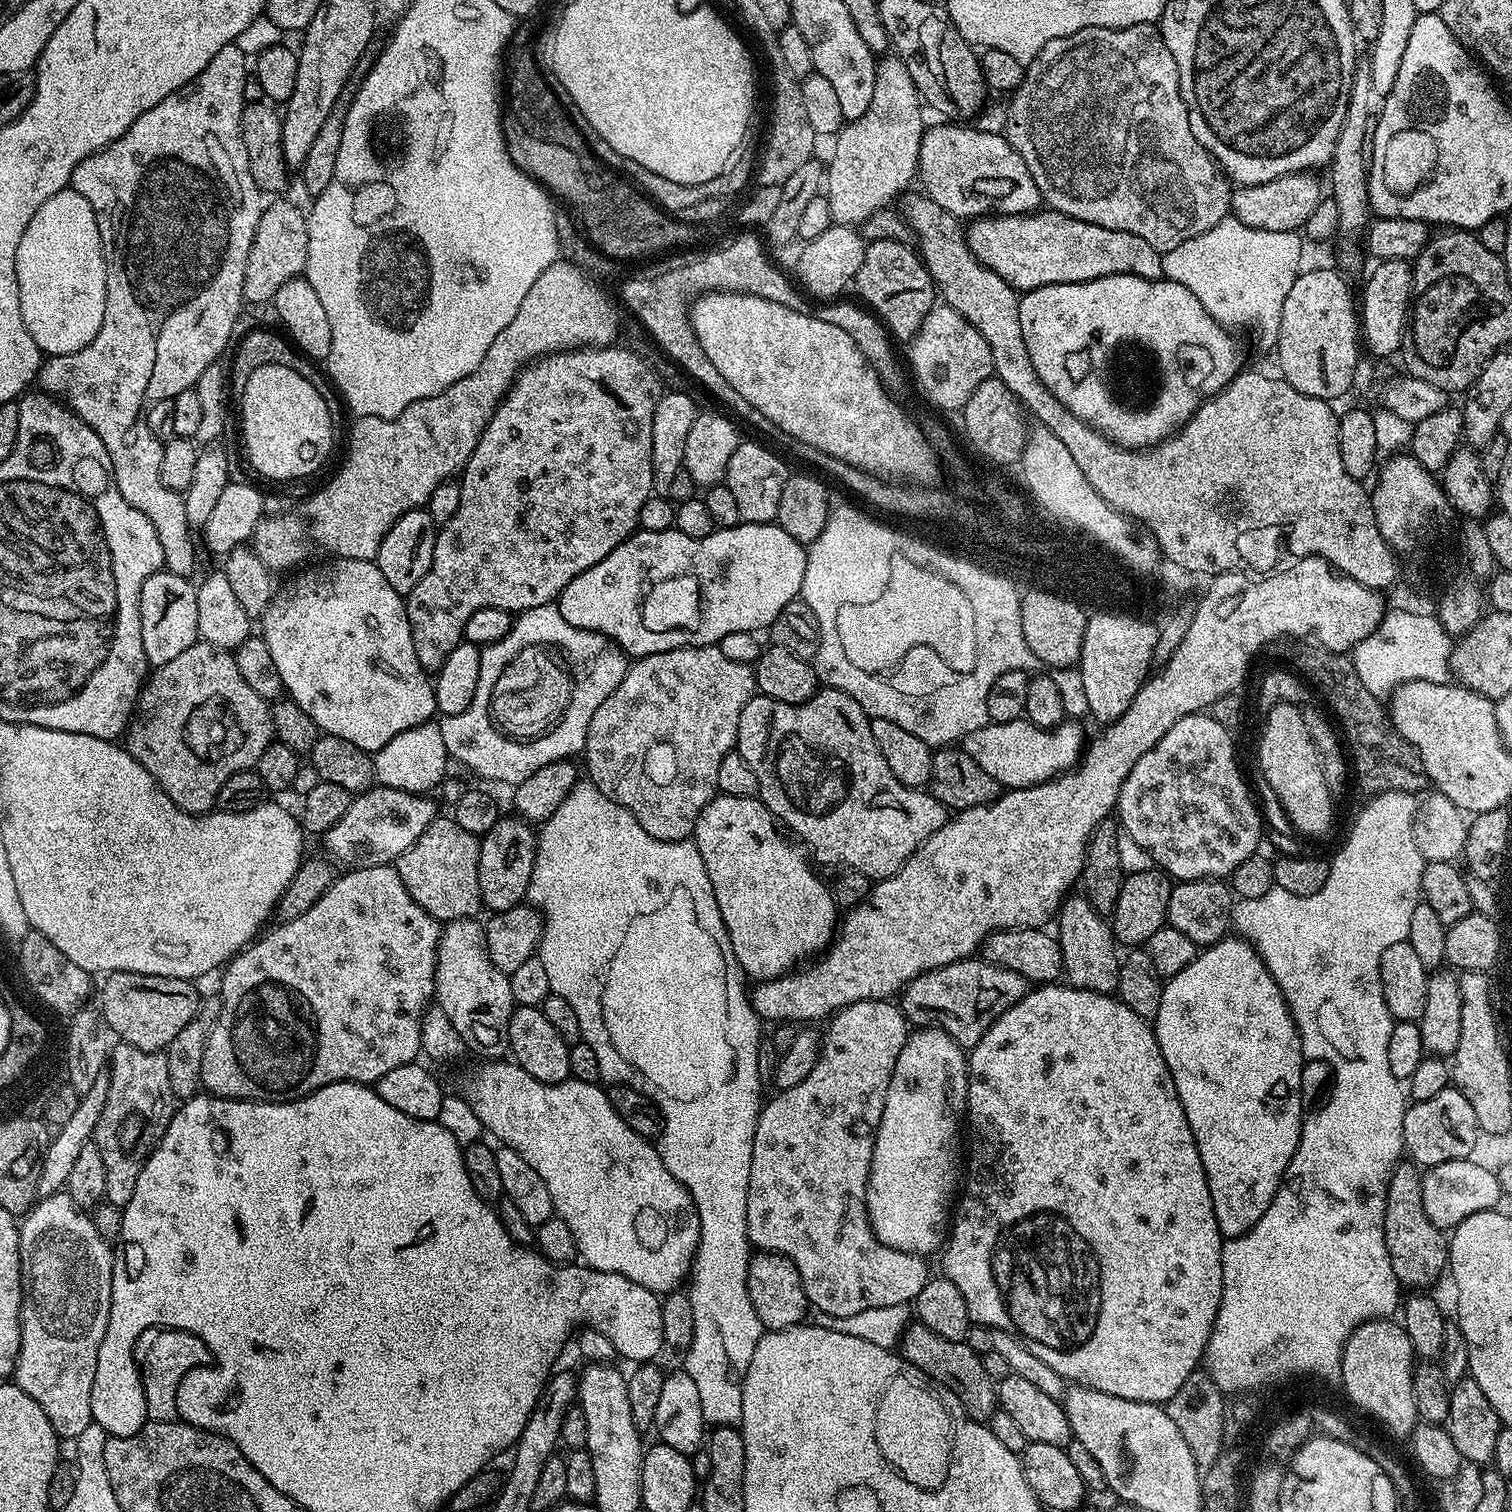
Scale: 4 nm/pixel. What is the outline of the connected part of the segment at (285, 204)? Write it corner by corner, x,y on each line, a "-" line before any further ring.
276,198
272,205
260,214
258,230
254,230
254,242
250,246
250,258
244,275
244,298
249,305
264,304
273,299
276,291
287,280
295,280
304,272
308,257
308,217
305,209
288,200

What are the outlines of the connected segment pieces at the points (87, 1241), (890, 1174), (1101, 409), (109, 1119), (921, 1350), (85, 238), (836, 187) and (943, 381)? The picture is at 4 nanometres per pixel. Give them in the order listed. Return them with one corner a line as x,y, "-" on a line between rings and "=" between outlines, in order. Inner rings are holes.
61,1190
52,1196
37,1199
36,1203
28,1209
19,1225
20,1230
20,1287
24,1289
24,1305
20,1307
20,1353
16,1359
14,1383
22,1391
30,1394
38,1406
42,1406
42,1414
50,1418
50,1426
54,1426
57,1437
64,1442
75,1441
86,1426
92,1424
92,1411
90,1410
90,1394
94,1390
94,1370
98,1367
98,1346
102,1346
102,1334
106,1334
106,1322
110,1318
110,1298
112,1297
112,1265
114,1252
109,1241
104,1240
96,1231
91,1215
85,1209
80,1208
68,1195
=
921,1028
913,1031
902,1046
902,1054
898,1054
898,1062
894,1062
894,1074
890,1078
890,1090
886,1094
886,1106
882,1110
882,1118
876,1131
874,1154
870,1162
868,1189
866,1190
866,1206
868,1207
868,1220
872,1223
872,1232
876,1235
877,1240
886,1246
890,1246
899,1252
928,1256
930,1252
936,1249
939,1251
945,1243
946,1229
950,1224
950,1209
953,1207
954,1197
957,1195
958,1185
962,1180
962,1148
960,1152
959,1136
962,1136
962,1121
965,1119
967,1111
968,1056
965,1049
956,1044
954,1038
950,1038
940,1028
=
1114,274
1097,280
1087,280
1084,284
1047,284
1020,296
1020,317
1022,338
1026,338
1026,350
1030,350
1030,362
1034,362
1034,370
1038,370
1040,381
1050,389
1054,398
1058,398
1058,402
1062,402
1062,406
1066,406
1066,410
1073,412
1083,424
1089,424
1095,432
1101,432
1108,440
1122,448
1151,448
1153,444
1161,444
1163,440
1175,436
1181,426
1200,409
1205,399
1222,391
1242,368
1240,348
1236,345
1235,338
1228,333
1231,331
1225,325
1219,324
1206,310
1206,306
1202,306
1202,302
1198,302
1198,298
1194,298
1194,294
1186,290
1186,286
1173,280
1147,280
1130,274
=
117,1043
108,1072
108,1093
102,1118
98,1118
94,1141
106,1168
103,1199
123,1209
134,1198
134,1186
148,1155
159,1144
174,1115
174,1097
164,1052
138,1050
138,1046
=
909,1323
900,1338
899,1355
905,1365
913,1364
920,1372
925,1372
932,1382
942,1386
950,1386
954,1394
958,1394
958,1402
966,1406
966,1414
981,1422
991,1421
992,1415
998,1411
998,1384
986,1374
981,1353
975,1352
968,1343
959,1340
950,1342
950,1338
942,1338
942,1334
934,1334
925,1324
=
69,186
38,206
34,218
30,218
30,226
22,234
22,242
18,242
16,277
22,322
26,322
26,330
30,330
30,338
34,338
41,353
74,354
94,342
106,314
106,266
96,215
82,194
=
885,55
876,65
874,96
866,114
857,120
847,121
834,137
836,145
832,148
832,161
827,161
826,164
826,199
835,223
849,226
863,225
864,221
870,219
875,212
889,207
893,203
892,199
904,191
911,180
917,179
920,147
926,131
923,111
925,112
922,97
920,91
916,89
914,78
910,78
910,70
906,70
899,56
=
945,304
935,305
923,320
922,326
912,338
910,345
910,362
916,374
916,380
924,391
924,396
941,413
959,413
970,402
970,394
990,375
993,375
992,359
990,358
990,346
974,326
968,322
956,310

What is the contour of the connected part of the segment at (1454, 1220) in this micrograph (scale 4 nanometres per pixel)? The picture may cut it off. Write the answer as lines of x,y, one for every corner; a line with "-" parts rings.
1469,1160
1442,1162
1427,1169
1421,1175
1422,1206
1434,1226
1442,1230
1451,1230
1462,1223
1470,1214
1491,1212
1495,1209
1500,1196
1499,1178
1485,1167
1474,1166

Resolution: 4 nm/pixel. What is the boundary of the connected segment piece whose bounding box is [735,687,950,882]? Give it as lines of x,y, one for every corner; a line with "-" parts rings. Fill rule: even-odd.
821,687
809,700
801,704
778,702
774,698
759,694
753,696
750,702
746,702
746,710
742,710
742,718
738,718
735,751
740,752
742,758
746,758
746,762
750,762
750,770
754,770
758,778
759,799
764,801
764,805
771,810
773,817
793,837
801,836
812,847
813,854
822,863
844,864
840,866
866,874
873,882
885,880
888,876
895,874
950,818
949,809
945,808
942,802
938,802
938,798
934,798
931,791
924,788
911,788
898,782
898,778
894,778
894,770
890,770
886,758
882,758
882,750
878,750
878,742
874,742
872,720
864,713
862,706
858,706
858,702
854,702
854,698
850,698
850,694
846,694
842,689

